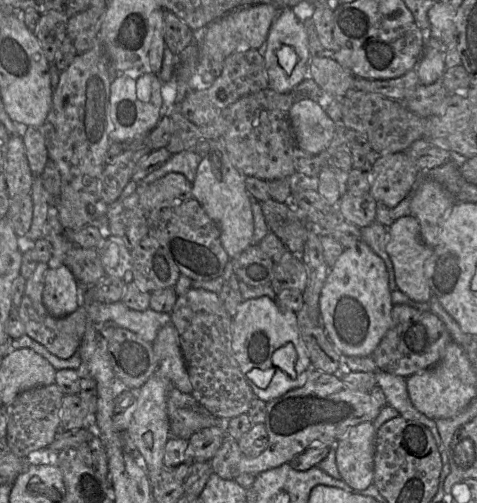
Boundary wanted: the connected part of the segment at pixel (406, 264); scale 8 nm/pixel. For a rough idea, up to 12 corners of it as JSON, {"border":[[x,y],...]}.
{"border":[[403,216],[389,227],[386,251],[397,288],[428,302],[431,248],[419,222]]}

